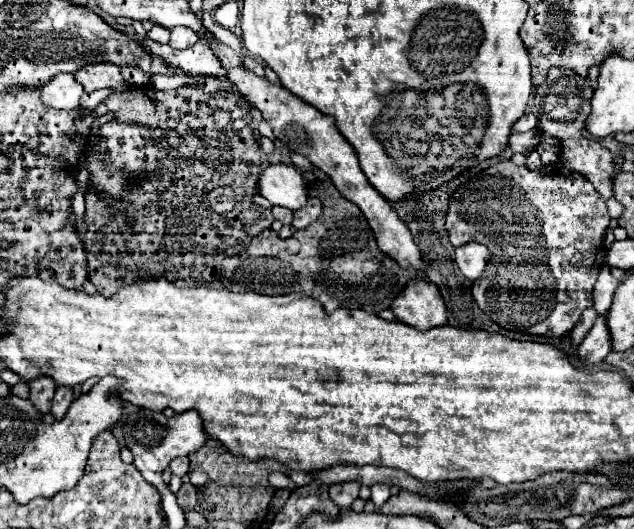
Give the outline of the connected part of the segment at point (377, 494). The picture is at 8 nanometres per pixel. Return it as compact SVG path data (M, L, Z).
M376 485L376 487L372 487L372 501L374 501L374 505L376 505L376 511L380 509L380 505L384 505L386 503L386 499L390 497L390 487L388 485Z

